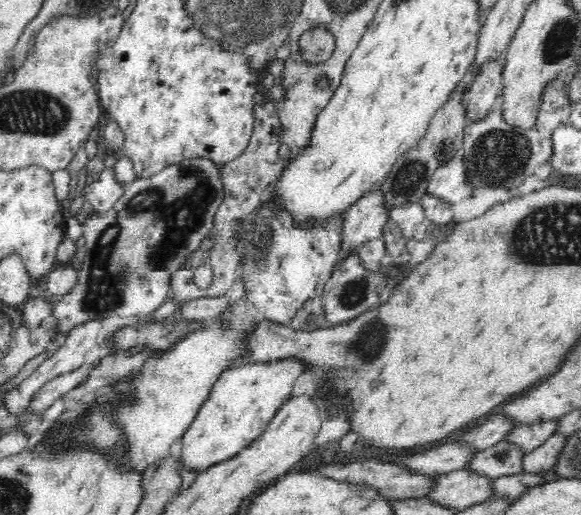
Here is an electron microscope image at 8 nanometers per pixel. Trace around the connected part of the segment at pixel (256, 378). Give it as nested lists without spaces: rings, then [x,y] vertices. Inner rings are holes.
[[[293,358],[278,362],[245,363],[226,370],[184,433],[177,460],[180,473],[184,474],[186,470],[192,474],[204,473],[248,448],[263,433],[278,407],[290,398],[293,385],[303,372],[304,365]]]

